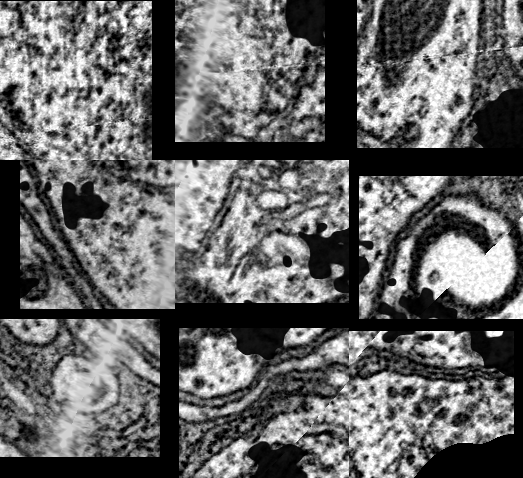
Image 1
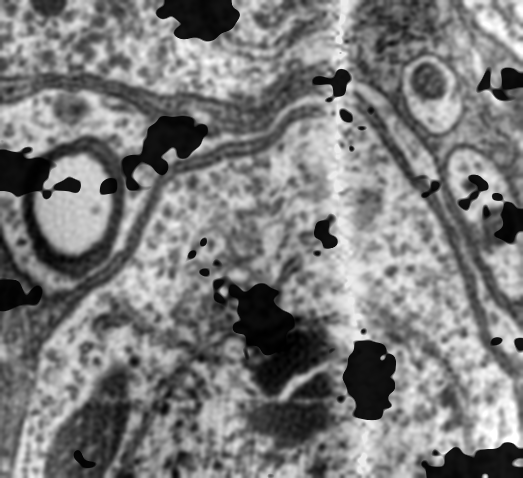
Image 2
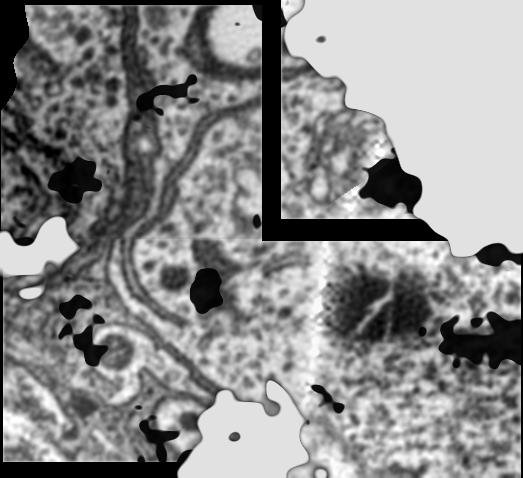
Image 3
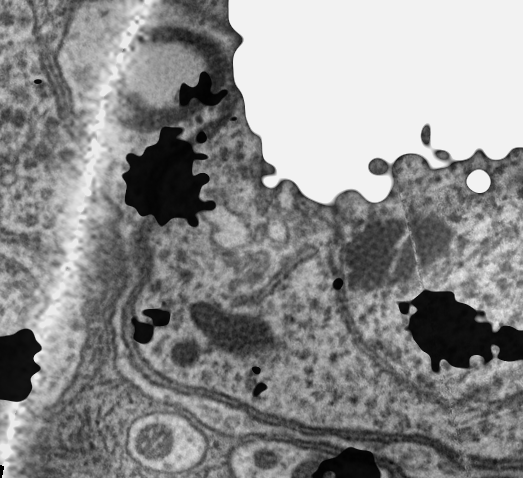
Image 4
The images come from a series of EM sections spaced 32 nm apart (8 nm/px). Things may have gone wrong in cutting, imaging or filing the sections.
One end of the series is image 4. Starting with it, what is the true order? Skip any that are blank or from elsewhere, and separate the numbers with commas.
4, 3, 1, 2

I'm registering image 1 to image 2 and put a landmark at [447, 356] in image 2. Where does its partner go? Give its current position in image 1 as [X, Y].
[25, 157]

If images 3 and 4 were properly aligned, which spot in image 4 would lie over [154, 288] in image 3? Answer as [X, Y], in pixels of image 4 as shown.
[169, 368]

